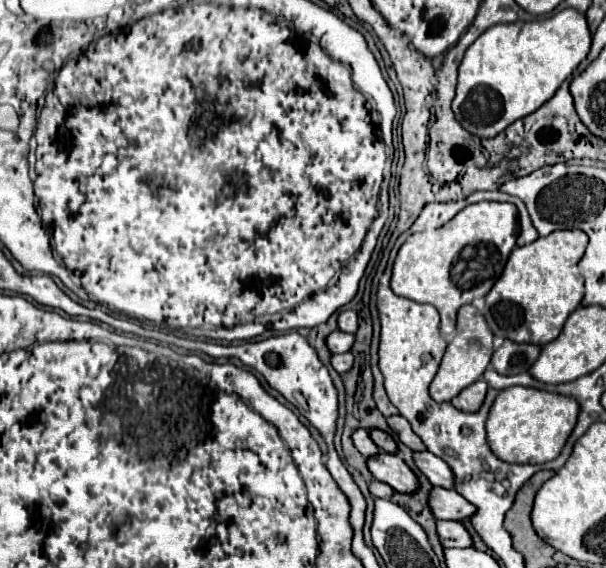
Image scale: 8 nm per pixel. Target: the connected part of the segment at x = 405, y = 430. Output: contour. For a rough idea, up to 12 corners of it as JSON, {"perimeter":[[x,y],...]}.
{"perimeter":[[402,415],[386,417],[388,427],[414,451],[426,449]]}

